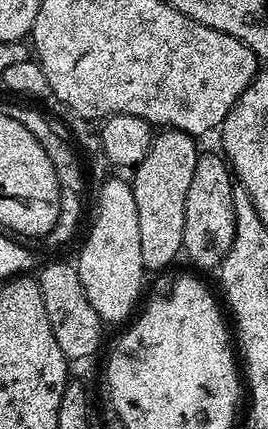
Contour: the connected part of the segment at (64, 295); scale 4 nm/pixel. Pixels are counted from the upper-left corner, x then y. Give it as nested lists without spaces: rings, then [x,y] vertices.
[[[46,261],[37,270],[36,280],[40,287],[40,295],[44,299],[44,311],[48,311],[48,323],[52,323],[52,335],[56,335],[60,351],[71,362],[82,361],[85,357],[92,356],[102,345],[104,323],[100,315],[92,311],[88,295],[84,295],[77,268],[71,262],[69,265],[66,261]]]

